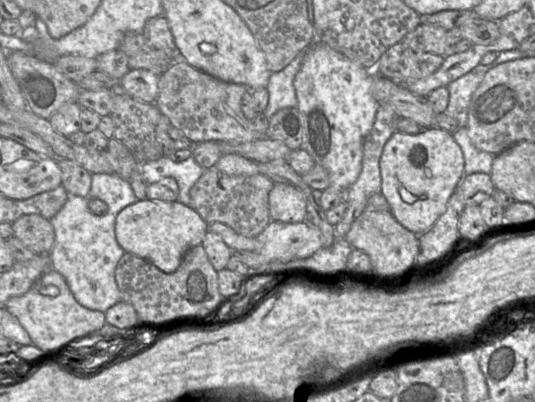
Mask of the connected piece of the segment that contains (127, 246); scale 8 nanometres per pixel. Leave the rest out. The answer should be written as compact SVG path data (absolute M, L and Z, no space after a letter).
M145 199L137 200L119 212L115 222L115 236L126 253L140 257L162 272L171 274L179 268L188 250L203 243L207 228L208 224L190 206L178 201Z

